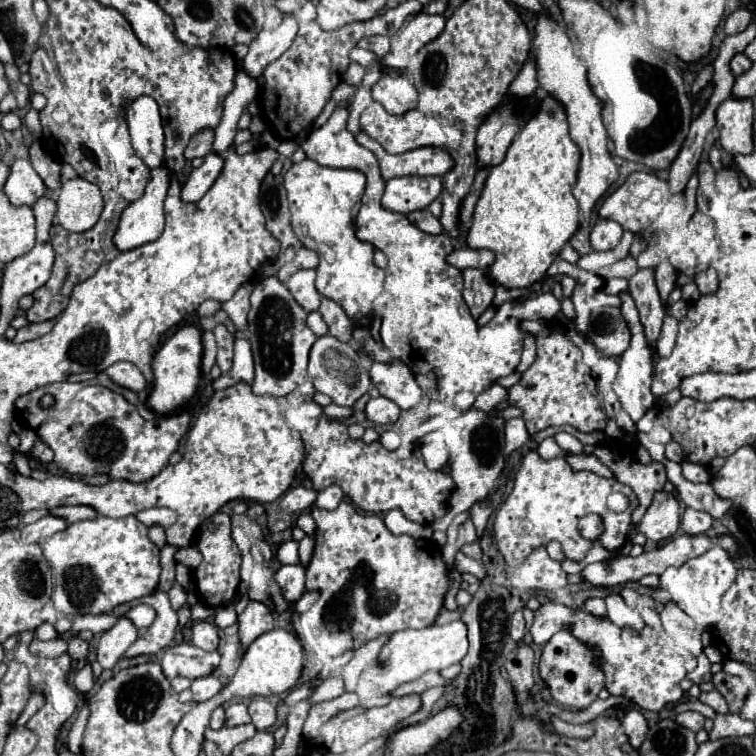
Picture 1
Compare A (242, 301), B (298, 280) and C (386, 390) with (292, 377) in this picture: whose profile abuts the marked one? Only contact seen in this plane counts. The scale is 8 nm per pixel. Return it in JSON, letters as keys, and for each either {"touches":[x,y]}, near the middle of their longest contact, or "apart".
{"A":{"touches":[249,309]},"B":{"touches":[295,298]},"C":"apart"}

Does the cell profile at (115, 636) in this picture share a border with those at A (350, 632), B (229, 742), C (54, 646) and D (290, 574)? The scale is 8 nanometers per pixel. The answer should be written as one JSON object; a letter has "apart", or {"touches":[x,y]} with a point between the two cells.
{"A":"apart","B":"apart","C":"apart","D":"apart"}

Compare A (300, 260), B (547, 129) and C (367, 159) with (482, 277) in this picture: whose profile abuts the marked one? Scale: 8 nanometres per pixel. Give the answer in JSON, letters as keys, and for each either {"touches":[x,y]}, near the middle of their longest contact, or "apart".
{"A":"apart","B":{"touches":[491,277]},"C":{"touches":[463,298]}}

